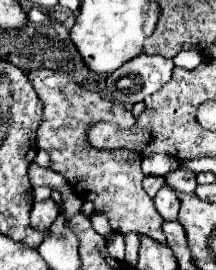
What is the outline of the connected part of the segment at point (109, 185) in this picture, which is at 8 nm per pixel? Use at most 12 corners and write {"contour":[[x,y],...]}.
{"contour":[[52,69],[38,147],[114,233],[166,243],[140,155],[98,151],[86,131],[130,129],[122,105]]}

